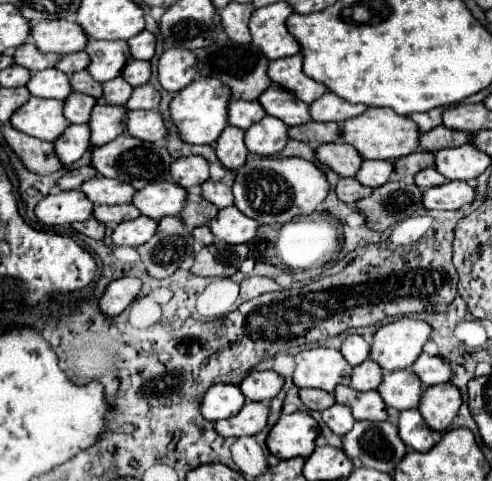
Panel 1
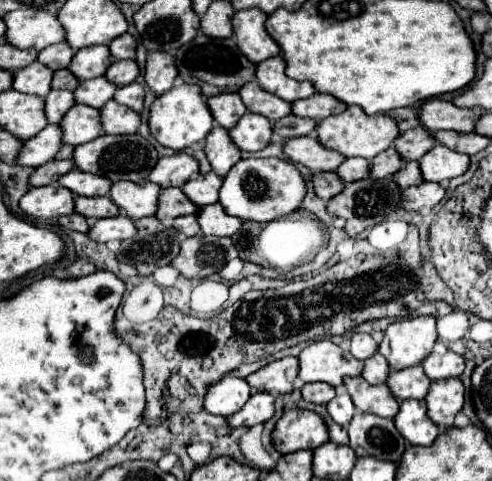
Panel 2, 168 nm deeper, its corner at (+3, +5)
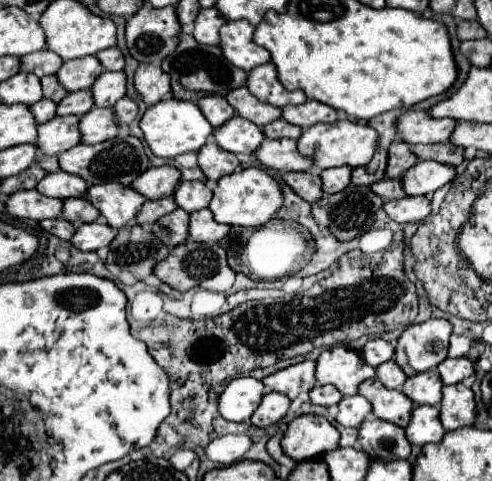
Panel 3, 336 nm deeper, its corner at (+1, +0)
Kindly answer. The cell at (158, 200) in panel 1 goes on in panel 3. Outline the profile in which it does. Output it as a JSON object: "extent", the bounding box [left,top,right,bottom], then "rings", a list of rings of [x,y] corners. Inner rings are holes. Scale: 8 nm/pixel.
{"extent":[88,182,146,228],"rings":[[[120,182],[90,186],[88,194],[90,204],[100,210],[112,228],[122,228],[134,220],[146,200],[132,186],[120,186]]]}

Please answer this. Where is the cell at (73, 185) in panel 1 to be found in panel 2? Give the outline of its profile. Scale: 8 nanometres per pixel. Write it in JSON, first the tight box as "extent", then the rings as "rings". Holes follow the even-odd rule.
{"extent":[28,159,74,187],"rings":[[[54,159],[54,161],[48,161],[46,165],[34,169],[34,173],[32,173],[30,179],[28,179],[28,185],[30,185],[30,187],[42,187],[42,185],[46,185],[46,183],[58,181],[60,175],[64,175],[64,173],[68,173],[68,171],[72,171],[72,169],[74,169],[72,161],[56,161],[56,159]]]}

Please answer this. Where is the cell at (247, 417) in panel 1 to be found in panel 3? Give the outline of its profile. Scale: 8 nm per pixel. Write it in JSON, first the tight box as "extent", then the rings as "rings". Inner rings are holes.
{"extent":[250,392,290,428],"rings":[[[278,392],[264,394],[262,402],[254,410],[250,422],[254,426],[258,426],[258,428],[266,428],[270,424],[276,424],[276,422],[280,422],[284,418],[288,406],[290,406],[290,400],[284,394],[278,394]]]}

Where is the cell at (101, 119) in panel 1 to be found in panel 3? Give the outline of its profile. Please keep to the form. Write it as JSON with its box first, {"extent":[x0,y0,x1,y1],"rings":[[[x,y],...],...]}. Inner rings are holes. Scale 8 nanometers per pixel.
{"extent":[38,116,82,154],"rings":[[[56,116],[46,124],[40,124],[38,146],[44,154],[60,154],[82,142],[78,116]]]}

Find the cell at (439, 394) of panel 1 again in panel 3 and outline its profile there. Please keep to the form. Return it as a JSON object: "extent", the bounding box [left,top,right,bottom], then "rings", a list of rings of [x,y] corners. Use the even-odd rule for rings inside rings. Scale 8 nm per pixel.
{"extent":[440,384,476,430],"rings":[[[464,384],[444,386],[440,402],[440,422],[444,430],[458,430],[470,426],[476,418],[474,392]]]}

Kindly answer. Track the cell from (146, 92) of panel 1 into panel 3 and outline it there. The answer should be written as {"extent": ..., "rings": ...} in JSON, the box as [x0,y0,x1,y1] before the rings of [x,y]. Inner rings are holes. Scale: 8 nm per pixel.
{"extent":[114,96,138,126],"rings":[[[124,96],[124,98],[120,98],[114,104],[114,112],[116,112],[118,124],[126,126],[126,124],[130,124],[138,116],[138,104],[130,96]]]}

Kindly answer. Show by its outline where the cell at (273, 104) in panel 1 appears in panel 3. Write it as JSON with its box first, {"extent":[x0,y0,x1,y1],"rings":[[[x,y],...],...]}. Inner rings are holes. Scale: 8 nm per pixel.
{"extent":[226,86,282,128],"rings":[[[246,86],[232,90],[226,98],[228,98],[228,102],[234,106],[234,110],[236,110],[238,116],[254,122],[254,124],[260,126],[260,128],[266,126],[266,124],[270,124],[270,122],[274,122],[274,120],[278,120],[278,118],[282,118],[282,110],[280,110],[280,108],[276,108],[276,106],[272,106],[272,104],[258,102],[258,100],[250,94],[250,90],[248,90]]]}

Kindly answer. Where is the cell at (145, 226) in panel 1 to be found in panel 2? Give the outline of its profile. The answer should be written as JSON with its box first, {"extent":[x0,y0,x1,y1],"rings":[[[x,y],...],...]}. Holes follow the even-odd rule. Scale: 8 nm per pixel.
{"extent":[88,215,134,243],"rings":[[[116,215],[116,217],[106,217],[106,219],[98,219],[94,221],[94,225],[88,231],[88,237],[96,243],[106,243],[110,239],[128,239],[134,237],[134,221],[126,215]]]}

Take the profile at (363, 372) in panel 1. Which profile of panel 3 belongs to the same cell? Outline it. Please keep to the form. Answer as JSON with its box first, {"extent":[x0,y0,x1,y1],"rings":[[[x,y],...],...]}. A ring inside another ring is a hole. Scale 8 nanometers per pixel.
{"extent":[376,360,406,388],"rings":[[[388,360],[376,368],[376,378],[386,386],[386,388],[400,388],[406,380],[406,374],[400,370],[400,366],[394,360]]]}

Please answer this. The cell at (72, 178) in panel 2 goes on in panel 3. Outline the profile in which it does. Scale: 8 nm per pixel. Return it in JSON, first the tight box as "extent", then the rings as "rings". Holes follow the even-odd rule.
{"extent":[38,170,88,198],"rings":[[[64,170],[60,172],[52,172],[46,174],[40,184],[38,184],[38,192],[42,192],[44,196],[52,196],[52,198],[86,198],[88,196],[88,184],[84,178],[68,174]]]}

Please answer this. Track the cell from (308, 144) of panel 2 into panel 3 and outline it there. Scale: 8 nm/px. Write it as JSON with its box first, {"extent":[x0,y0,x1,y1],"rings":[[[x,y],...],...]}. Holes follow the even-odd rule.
{"extent":[256,138,314,172],"rings":[[[280,138],[280,140],[264,140],[260,150],[256,152],[258,160],[266,168],[274,168],[280,172],[308,172],[314,170],[312,158],[306,158],[298,152],[296,140]]]}

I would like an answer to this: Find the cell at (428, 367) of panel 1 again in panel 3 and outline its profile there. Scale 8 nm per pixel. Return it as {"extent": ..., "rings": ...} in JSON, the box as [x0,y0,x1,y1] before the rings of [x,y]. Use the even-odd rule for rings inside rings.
{"extent":[438,358,474,384],"rings":[[[446,358],[438,364],[438,374],[444,384],[458,384],[474,374],[474,364],[468,358]]]}

